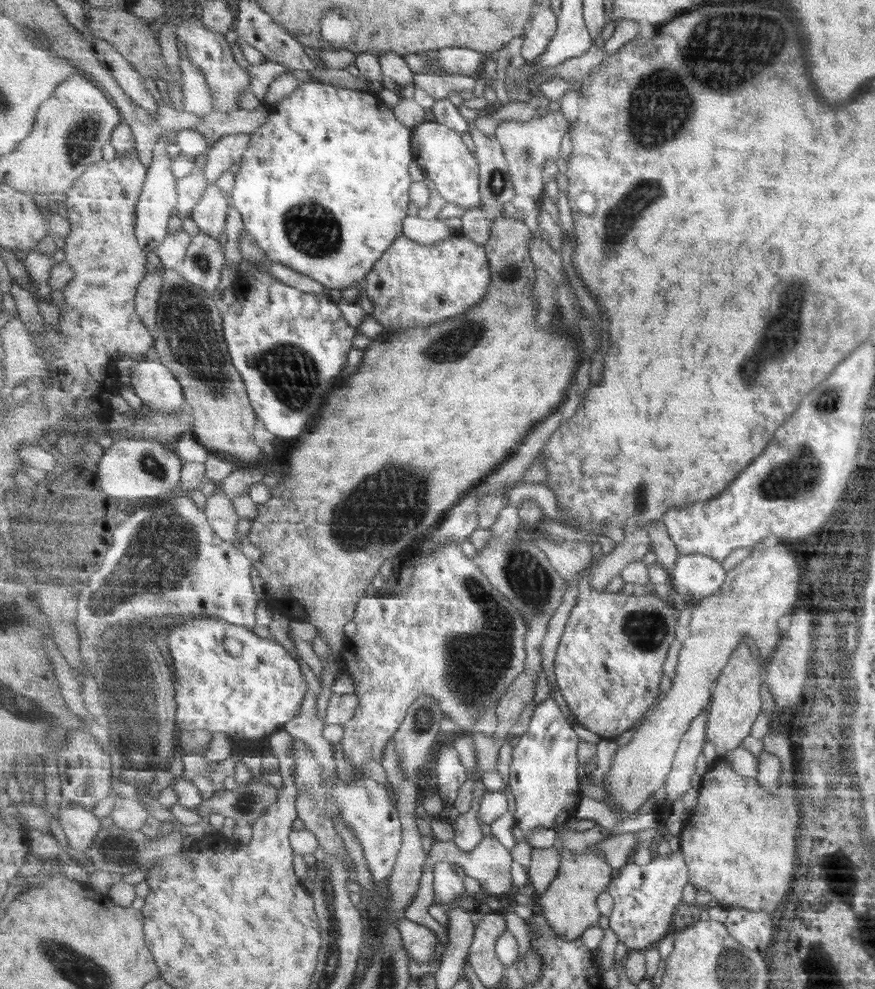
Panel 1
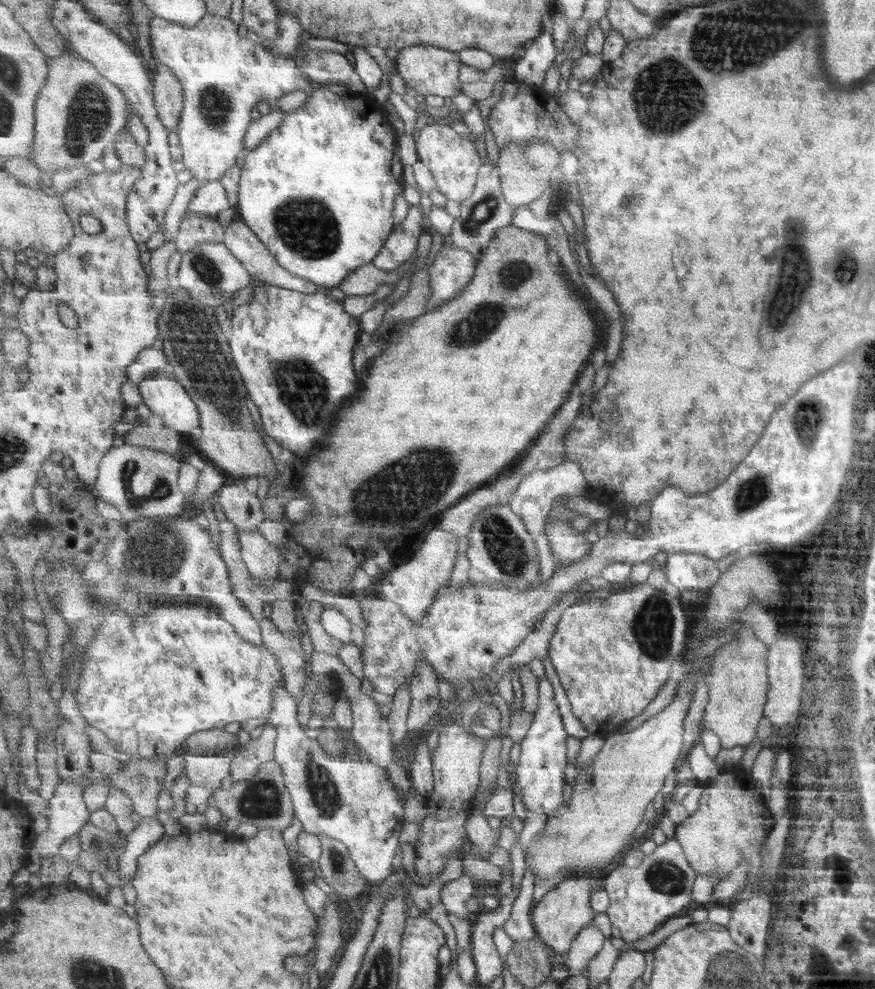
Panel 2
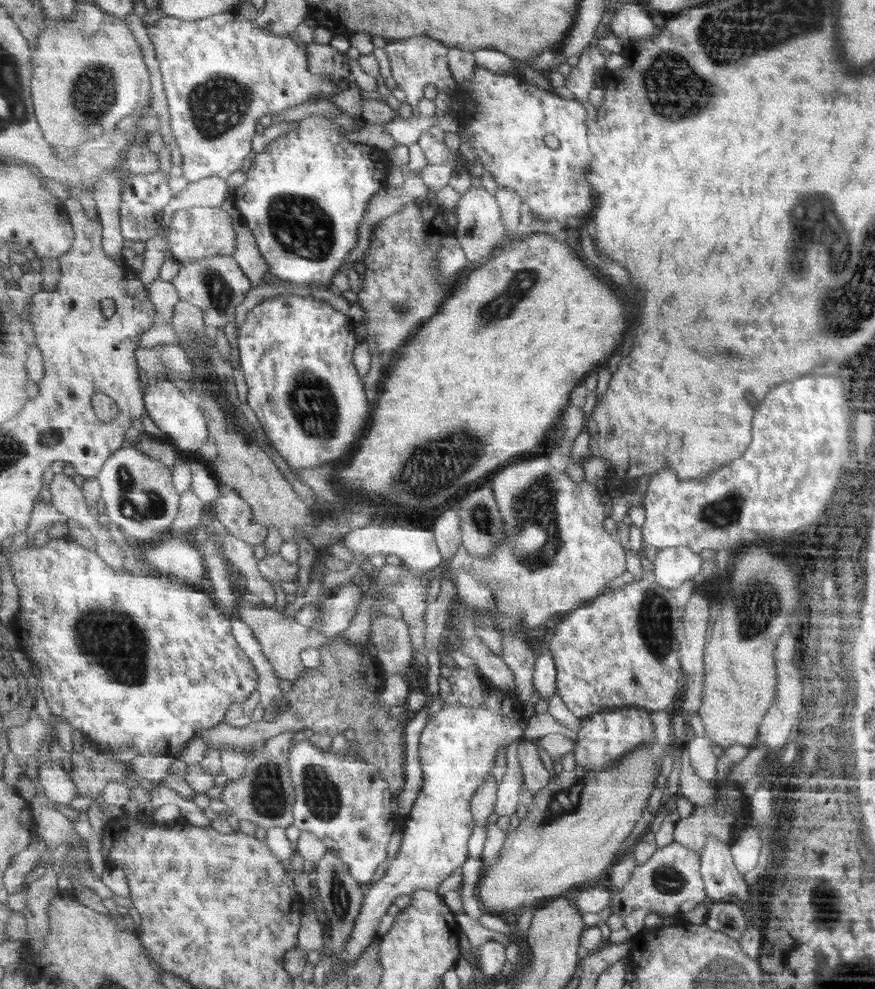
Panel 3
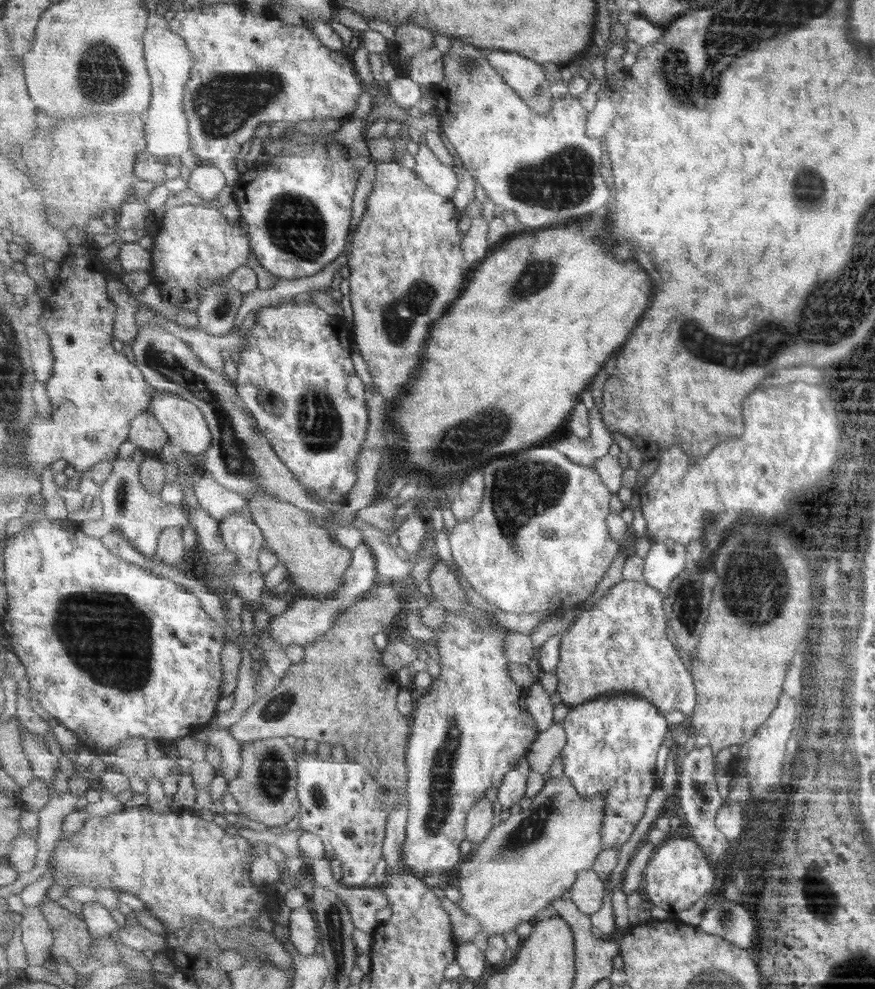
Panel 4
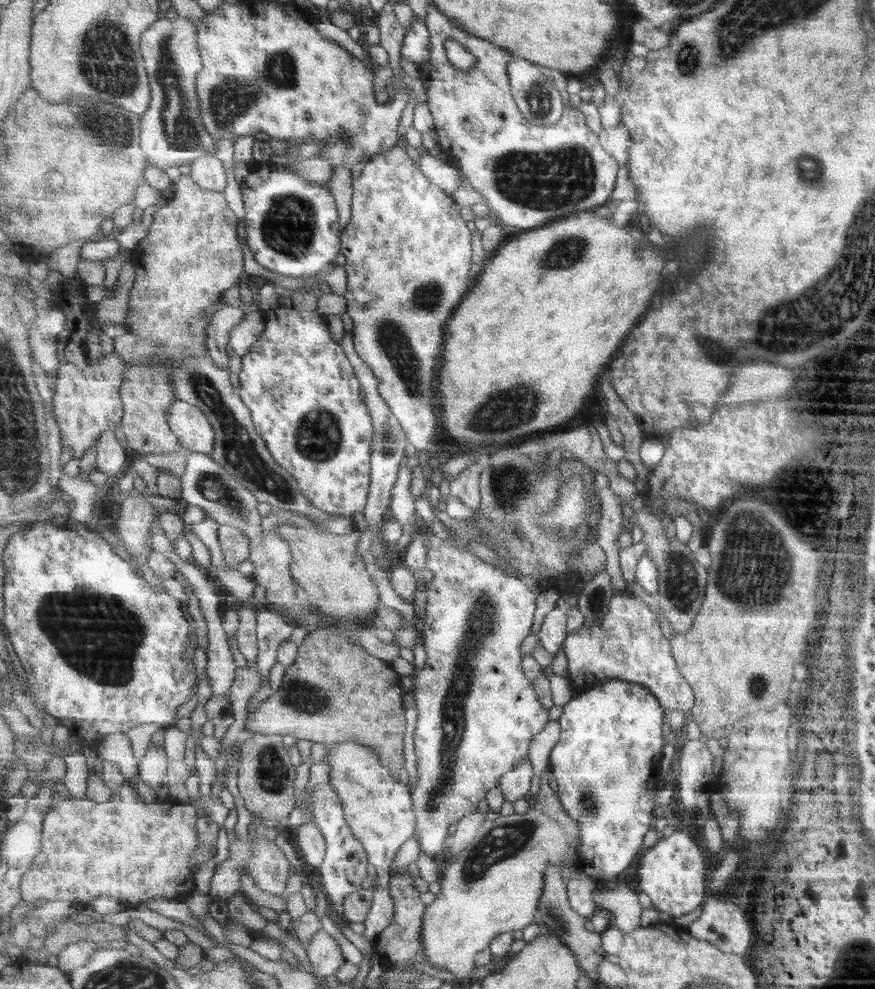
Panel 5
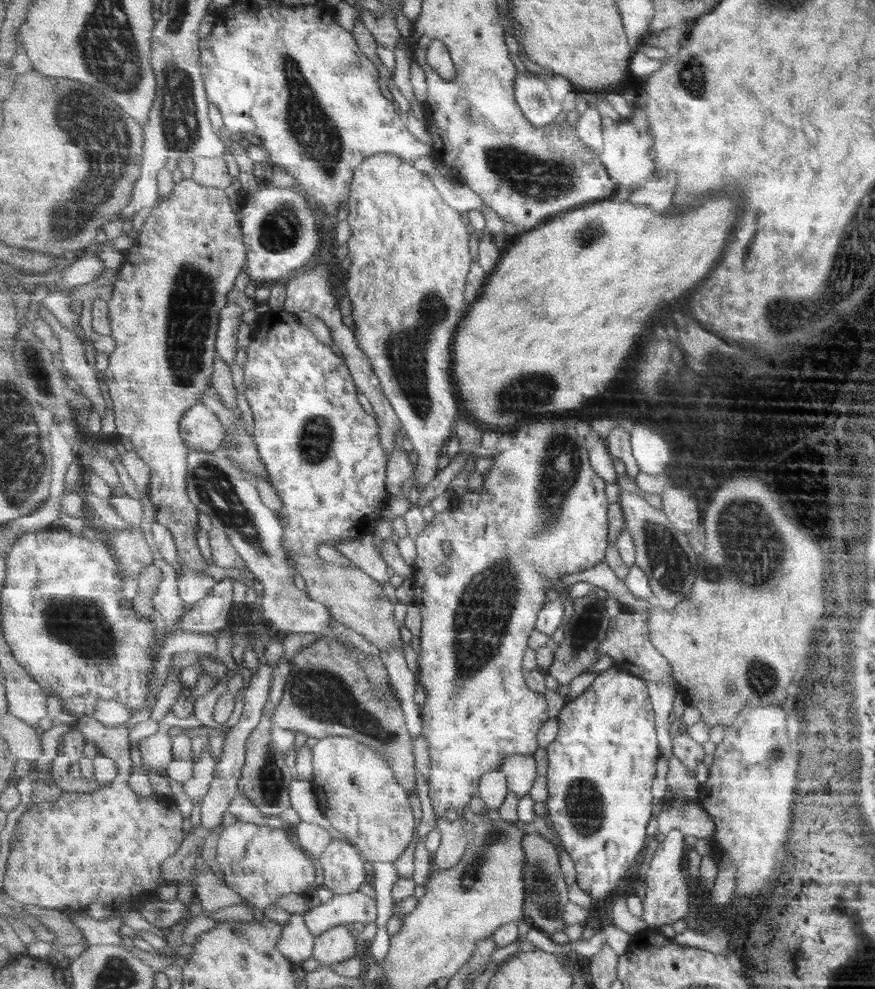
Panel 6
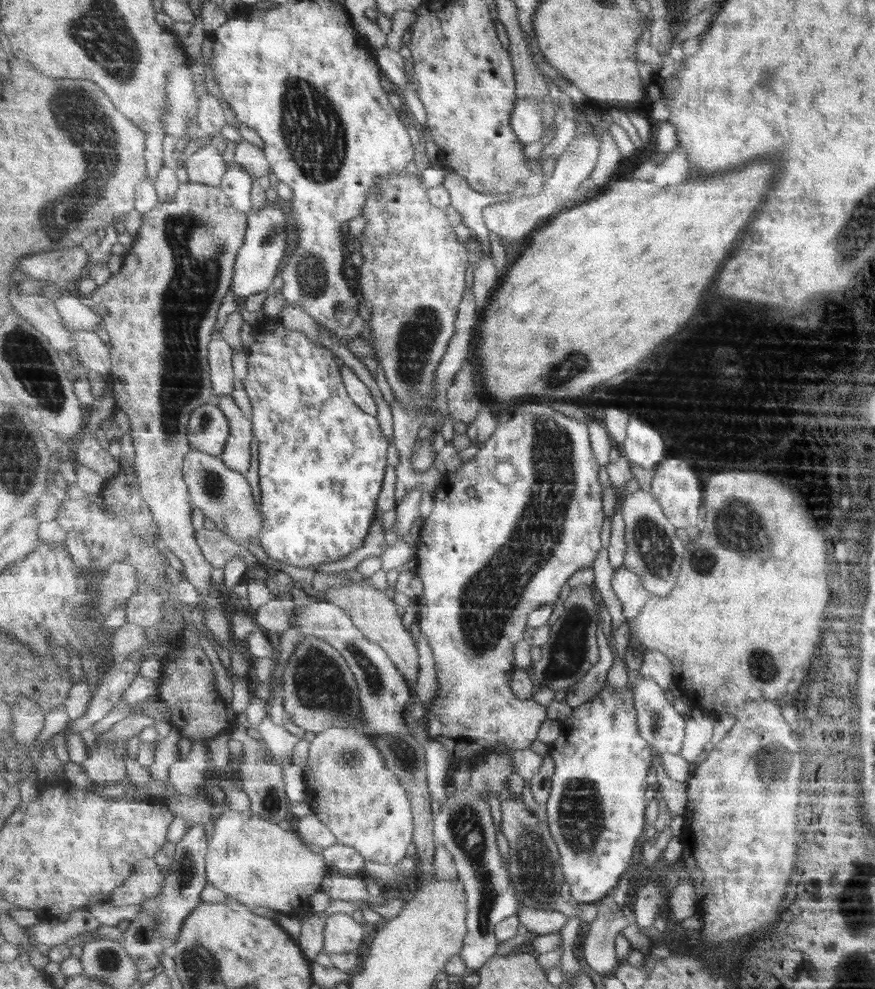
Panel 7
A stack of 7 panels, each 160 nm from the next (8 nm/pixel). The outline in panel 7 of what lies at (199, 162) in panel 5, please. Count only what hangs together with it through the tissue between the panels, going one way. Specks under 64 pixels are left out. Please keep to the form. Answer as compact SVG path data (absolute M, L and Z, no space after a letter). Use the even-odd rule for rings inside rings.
M214 144L205 145L184 158L191 182L220 186L226 173L226 163Z

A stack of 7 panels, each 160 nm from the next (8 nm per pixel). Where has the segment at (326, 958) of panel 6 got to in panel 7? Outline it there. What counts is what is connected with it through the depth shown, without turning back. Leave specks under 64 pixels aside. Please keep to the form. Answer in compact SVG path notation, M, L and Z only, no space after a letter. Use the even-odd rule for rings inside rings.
M335 913L329 916L324 930L324 952L345 954L356 951L365 940L365 930L351 914Z

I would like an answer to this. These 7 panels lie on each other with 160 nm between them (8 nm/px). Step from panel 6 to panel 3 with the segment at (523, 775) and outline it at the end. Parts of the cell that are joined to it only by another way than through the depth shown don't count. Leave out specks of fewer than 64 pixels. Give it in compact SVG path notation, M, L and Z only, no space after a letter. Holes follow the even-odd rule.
M518 739L509 744L506 749L506 767L501 784L498 785L498 802L496 814L498 816L513 816L521 802L523 790L523 772L519 761Z

